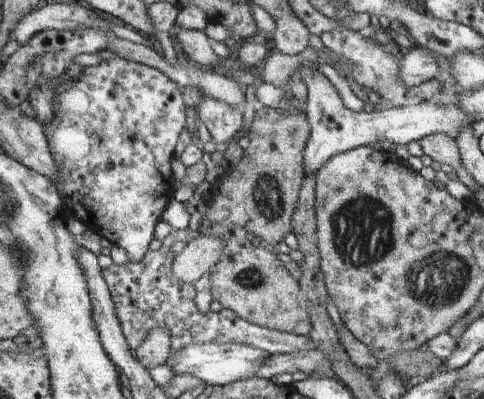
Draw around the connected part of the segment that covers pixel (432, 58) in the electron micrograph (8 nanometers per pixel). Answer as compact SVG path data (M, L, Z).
M419 46L405 52L401 60L400 75L409 88L438 78L439 70L439 58L435 56L434 51L421 49Z

